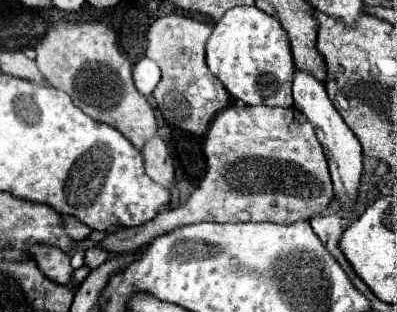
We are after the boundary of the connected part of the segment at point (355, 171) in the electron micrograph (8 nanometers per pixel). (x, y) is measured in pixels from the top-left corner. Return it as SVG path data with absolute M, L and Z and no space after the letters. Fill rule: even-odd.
M295 68L295 80L293 80L293 100L295 100L295 108L301 110L309 122L313 124L319 142L323 144L327 162L329 162L329 172L331 172L331 180L333 180L333 188L337 198L341 200L341 206L345 210L353 208L355 196L357 196L357 186L361 180L361 170L363 170L363 150L361 144L357 142L355 134L345 126L343 118L339 116L339 112L335 110L333 102L329 100L325 86L309 72Z

